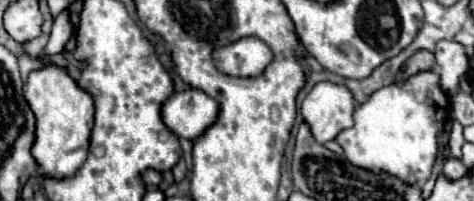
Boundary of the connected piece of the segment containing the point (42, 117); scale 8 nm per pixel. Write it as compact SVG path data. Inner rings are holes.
M54 63L30 71L24 85L26 101L36 115L36 141L32 145L34 159L50 177L72 177L84 163L94 125L94 99L70 77L70 73Z

